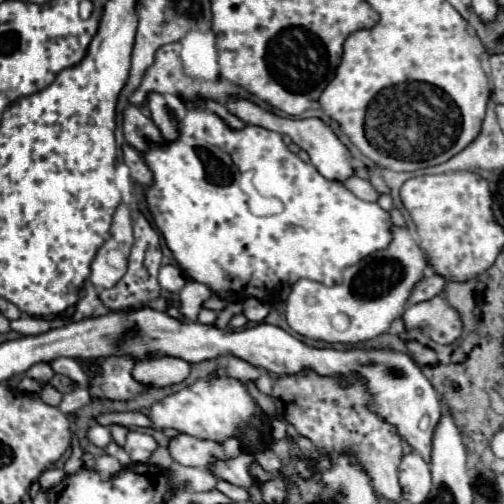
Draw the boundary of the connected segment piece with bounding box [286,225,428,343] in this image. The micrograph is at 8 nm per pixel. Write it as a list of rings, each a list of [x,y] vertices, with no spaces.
[[[390,227],[392,243],[376,251],[380,255],[370,255],[344,271],[344,281],[334,287],[322,283],[300,279],[292,285],[292,293],[286,299],[286,319],[288,325],[310,339],[326,343],[362,343],[366,339],[378,337],[388,331],[394,319],[400,319],[408,297],[416,283],[426,275],[428,261],[414,241],[408,227]]]

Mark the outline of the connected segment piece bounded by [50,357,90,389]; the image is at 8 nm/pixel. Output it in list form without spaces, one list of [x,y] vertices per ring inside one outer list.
[[[58,357],[50,363],[50,367],[56,371],[56,373],[62,373],[70,379],[74,379],[80,387],[84,389],[90,389],[90,381],[88,381],[88,375],[82,371],[82,367],[76,363],[76,359],[70,359],[70,357]]]

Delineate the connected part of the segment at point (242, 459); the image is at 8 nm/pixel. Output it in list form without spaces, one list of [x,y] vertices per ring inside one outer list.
[[[246,453],[246,455],[240,455],[236,459],[214,461],[210,465],[210,471],[216,477],[220,477],[220,479],[232,483],[232,485],[240,485],[240,487],[246,489],[246,487],[250,487],[254,483],[254,477],[248,473],[248,467],[250,467],[252,461],[254,461],[254,457],[250,453]]]

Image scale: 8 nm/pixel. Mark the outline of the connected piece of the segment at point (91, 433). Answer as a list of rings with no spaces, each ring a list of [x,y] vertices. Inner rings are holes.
[[[92,425],[90,429],[88,429],[88,439],[90,439],[90,443],[92,445],[96,445],[96,447],[108,447],[108,443],[112,441],[112,437],[110,437],[110,429],[108,427],[104,427],[104,425]]]

